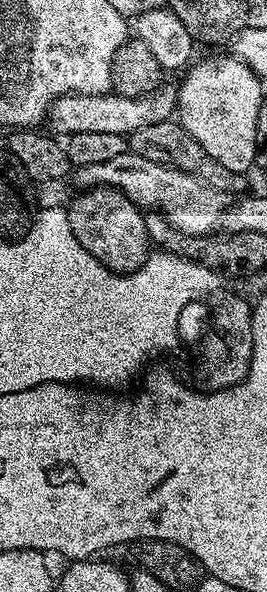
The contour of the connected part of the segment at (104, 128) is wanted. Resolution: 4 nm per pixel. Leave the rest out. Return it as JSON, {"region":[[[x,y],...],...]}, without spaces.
{"region":[[[160,84],[153,92],[149,92],[140,98],[121,96],[114,92],[108,92],[106,94],[67,94],[64,98],[58,98],[51,105],[51,109],[47,112],[45,122],[46,125],[51,125],[52,128],[50,127],[50,129],[59,136],[76,134],[77,132],[117,132],[124,136],[130,136],[133,132],[137,132],[137,128],[145,128],[145,124],[161,124],[162,122],[168,121],[176,113],[177,90],[174,85],[167,85]]]}

